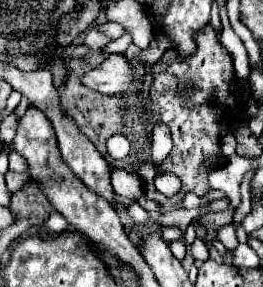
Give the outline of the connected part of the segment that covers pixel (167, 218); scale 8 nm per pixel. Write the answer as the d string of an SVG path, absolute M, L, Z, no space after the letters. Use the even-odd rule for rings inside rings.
M197 207L190 210L181 208L165 214L149 212L149 218L153 223L161 223L165 226L175 225L184 233L191 221L197 220L198 217L209 213L213 213L213 211L204 209L202 207Z

